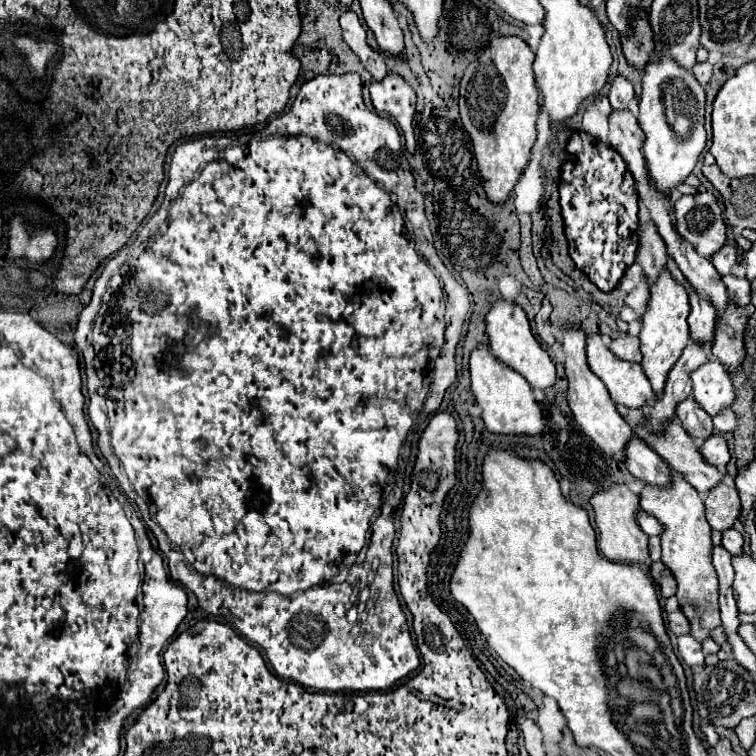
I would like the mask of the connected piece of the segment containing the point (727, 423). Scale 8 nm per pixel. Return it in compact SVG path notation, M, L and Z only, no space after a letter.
M729 408L729 410L721 412L717 418L713 418L713 424L715 424L717 432L731 432L731 428L737 426L737 414Z

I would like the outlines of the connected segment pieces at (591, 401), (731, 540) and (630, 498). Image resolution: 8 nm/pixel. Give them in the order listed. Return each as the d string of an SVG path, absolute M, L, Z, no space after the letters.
M563 326L561 328L561 344L565 350L565 374L569 382L567 390L567 402L573 410L573 416L581 430L607 454L613 456L615 460L623 460L623 448L629 442L633 430L631 426L621 418L621 414L615 408L615 402L611 400L605 384L591 372L585 356L585 346L587 346L587 336L581 326Z
M729 528L723 532L723 544L733 556L737 556L743 550L743 536L735 528Z
M625 484L613 486L609 490L597 492L591 498L591 506L595 510L595 522L599 528L599 550L605 558L615 562L633 562L643 564L649 560L649 536L641 532L637 524L637 512L639 512L639 496L633 494Z

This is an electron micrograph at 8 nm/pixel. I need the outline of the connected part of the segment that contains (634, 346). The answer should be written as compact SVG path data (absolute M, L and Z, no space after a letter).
M621 334L619 338L611 340L609 350L611 350L617 358L621 358L621 360L641 362L641 352L639 352L639 340L637 340L637 336Z

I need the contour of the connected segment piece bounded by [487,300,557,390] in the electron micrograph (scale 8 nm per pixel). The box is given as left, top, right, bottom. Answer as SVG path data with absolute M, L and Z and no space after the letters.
M497 300L493 304L493 308L489 310L489 314L487 314L487 334L489 334L489 350L491 350L491 354L499 362L503 362L509 368L513 368L515 372L519 372L533 388L547 390L557 382L555 362L549 358L547 350L541 348L541 344L531 334L529 320L527 320L521 306L513 304L513 302L507 302L507 300Z

